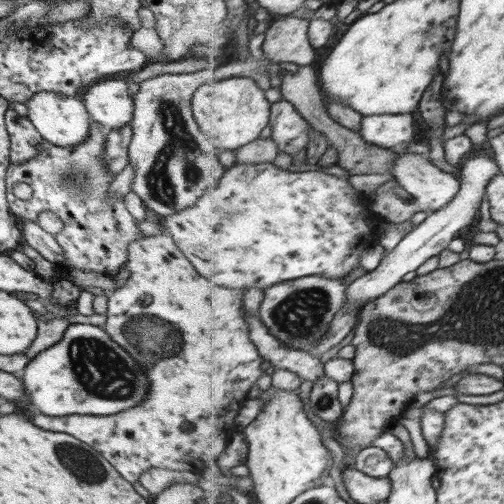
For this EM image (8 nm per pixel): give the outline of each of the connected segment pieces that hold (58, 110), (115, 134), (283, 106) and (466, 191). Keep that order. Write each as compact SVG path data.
M34 92L31 100L27 100L27 115L33 128L40 134L43 141L55 146L72 147L82 143L89 135L90 118L79 98L69 98L56 92Z
M130 123L111 129L106 134L102 163L104 164L105 172L109 176L117 175L128 163L127 145L130 143L131 135Z
M286 99L273 104L269 126L272 130L270 137L278 144L279 150L289 155L301 152L311 142L313 126Z
M476 155L464 161L459 174L461 178L460 189L452 202L435 212L430 212L430 215L420 225L416 225L413 230L404 235L395 248L385 253L374 271L356 278L348 286L348 299L344 304L345 308L351 305L363 306L363 304L366 305L368 302L382 297L391 288L397 286L406 274L417 270L429 258L441 254L461 230L467 231L469 226L473 224L477 212L484 210L485 188L489 186L489 182L493 178L500 174L500 166L494 157Z

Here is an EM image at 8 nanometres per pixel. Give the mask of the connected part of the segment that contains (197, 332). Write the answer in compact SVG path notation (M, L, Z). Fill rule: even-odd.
M142 236L129 243L126 251L123 267L129 271L129 277L122 286L107 294L107 320L103 329L136 360L143 372L147 372L151 384L146 397L141 403L109 416L37 414L33 424L49 432L65 432L88 444L131 484L149 468L199 472L218 482L217 460L228 445L227 422L235 420L235 414L244 405L239 402L248 400L247 392L264 374L261 364L265 358L249 338L249 322L243 308L245 290L205 282L169 236Z

